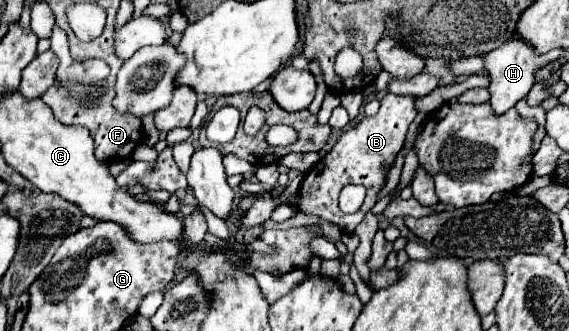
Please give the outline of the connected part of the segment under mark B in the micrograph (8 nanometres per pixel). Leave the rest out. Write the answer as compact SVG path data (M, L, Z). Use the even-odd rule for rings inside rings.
M386 95L382 99L378 115L366 117L354 129L346 131L338 139L334 149L306 173L306 177L302 181L302 193L298 195L298 205L294 205L294 207L298 211L314 213L320 219L336 223L344 233L352 233L354 227L362 221L364 213L376 205L378 193L386 185L386 173L388 173L390 165L394 163L398 151L402 149L406 131L416 117L414 101L416 101L414 97ZM350 183L362 183L368 193L366 193L362 209L358 213L346 215L338 209L338 193L340 193L342 187L346 187Z

